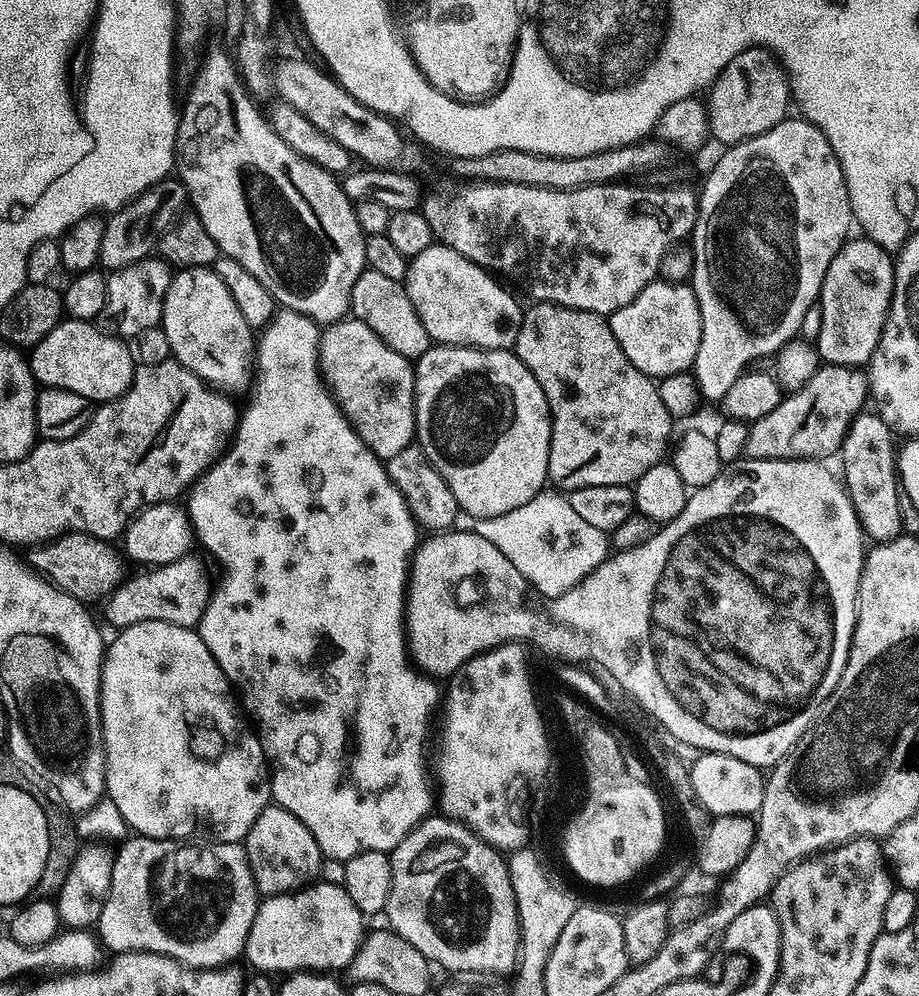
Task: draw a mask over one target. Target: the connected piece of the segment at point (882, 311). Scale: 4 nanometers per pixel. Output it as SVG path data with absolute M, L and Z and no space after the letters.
M840 272L840 280L832 284L832 292L820 292L818 318L820 319L820 344L818 355L825 365L842 364L845 366L864 366L871 361L880 345L880 336L884 333L884 323L888 320L888 307L892 304L892 293L888 290L888 280L880 280L876 272Z

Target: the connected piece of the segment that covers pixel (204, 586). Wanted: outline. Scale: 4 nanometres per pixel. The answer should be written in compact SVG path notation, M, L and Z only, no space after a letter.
M189 554L145 572L148 572L145 576L138 576L121 584L108 597L108 620L113 624L113 629L128 628L131 624L151 620L170 622L183 628L196 628L214 591L214 582L212 584L208 577L203 562L195 554Z

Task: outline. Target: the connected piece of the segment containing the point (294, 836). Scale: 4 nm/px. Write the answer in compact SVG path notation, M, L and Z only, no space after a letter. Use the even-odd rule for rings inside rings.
M282 807L264 808L262 814L258 814L254 826L250 826L242 847L248 856L248 865L261 897L295 892L297 888L303 888L319 877L322 853L318 842L314 842L314 834L310 834L310 830L306 830L306 826L302 826L294 814Z

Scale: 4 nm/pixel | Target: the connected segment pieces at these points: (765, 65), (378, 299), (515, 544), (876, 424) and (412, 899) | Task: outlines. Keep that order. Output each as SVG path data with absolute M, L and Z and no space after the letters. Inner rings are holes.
M748 48L731 60L711 81L706 96L708 131L713 141L733 146L768 132L789 115L790 80L775 56L761 48Z
M368 268L358 282L354 282L350 312L355 319L370 326L370 330L374 330L374 334L378 334L378 338L390 346L390 350L402 354L402 358L410 362L419 360L422 354L433 347L434 341L426 326L422 326L422 318L418 318L410 302L407 287L399 280L386 278L386 274L378 274L378 270Z
M541 490L534 498L530 498L530 502L526 502L526 506L518 506L518 510L510 510L506 514L485 520L473 519L470 528L482 538L486 538L486 542L494 542L494 546L498 546L498 550L502 550L502 554L506 554L506 558L514 562L518 574L522 574L522 578L526 578L535 591L537 588L544 596L564 598L573 588L577 588L602 561L608 559L610 536L609 533L590 526L590 522L578 518L578 513L567 495L556 490L548 491Z
M861 414L853 421L848 431L848 436L844 439L842 457L844 456L844 476L842 484L847 491L848 498L852 502L852 508L856 512L856 517L860 520L860 526L864 529L865 537L872 542L889 542L901 535L900 528L900 500L902 504L902 492L898 487L898 456L893 450L893 433L884 425L879 415Z
M440 815L441 817L434 816L417 824L406 838L402 838L400 845L393 848L390 853L392 885L386 909L387 927L391 928L393 932L397 932L402 938L406 938L406 942L410 942L410 946L414 946L414 950L421 952L433 965L441 964L448 972L489 972L492 975L489 977L492 978L504 978L500 976L506 975L507 972L508 975L515 973L520 958L520 914L516 909L516 894L508 873L507 859L491 844L481 840L466 825L460 824L457 820L447 819L443 815Z

